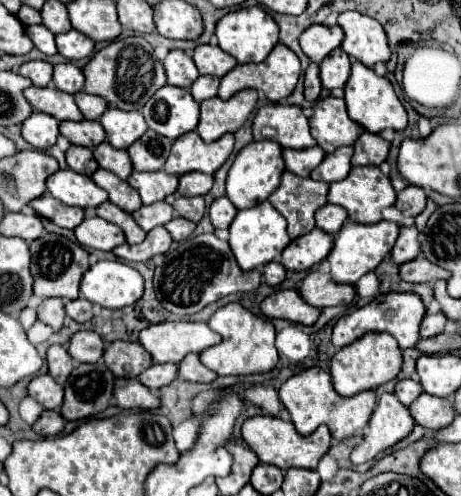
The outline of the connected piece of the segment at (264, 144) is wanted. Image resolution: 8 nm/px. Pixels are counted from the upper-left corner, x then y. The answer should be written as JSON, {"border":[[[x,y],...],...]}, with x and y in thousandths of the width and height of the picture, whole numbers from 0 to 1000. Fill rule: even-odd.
{"border":[[[592,280],[544,284],[514,308],[514,317],[497,341],[497,353],[492,353],[497,405],[514,421],[540,421],[540,417],[575,405],[605,377],[614,345],[618,345],[618,329],[614,329],[614,313],[610,313],[610,292],[601,284],[592,284]]]}

